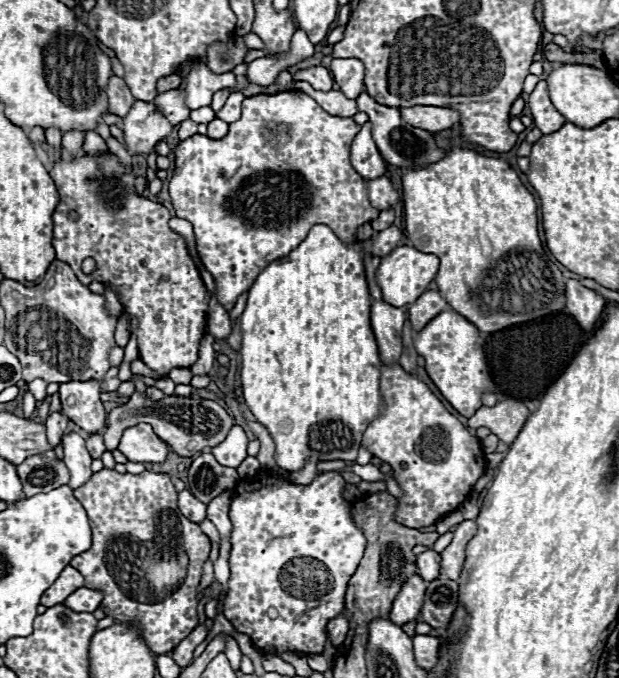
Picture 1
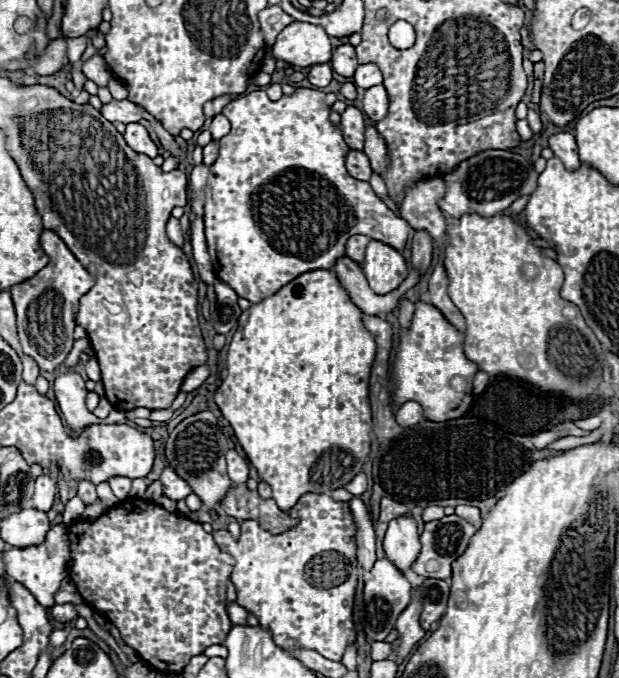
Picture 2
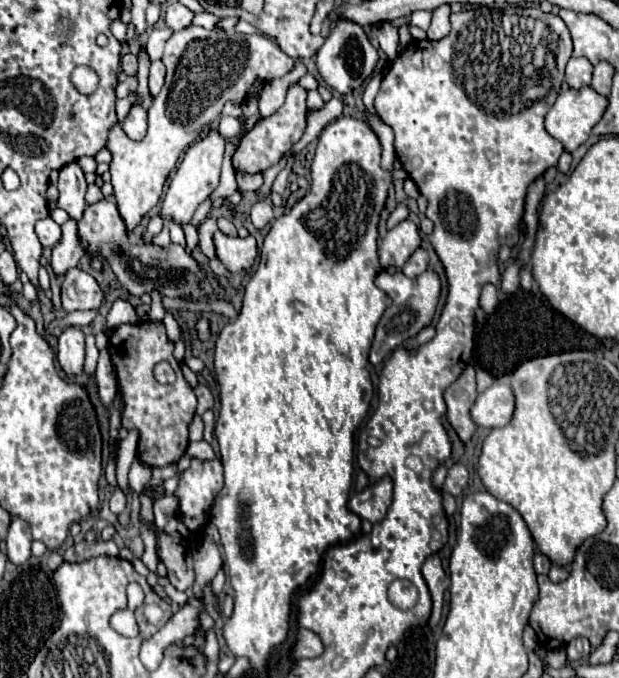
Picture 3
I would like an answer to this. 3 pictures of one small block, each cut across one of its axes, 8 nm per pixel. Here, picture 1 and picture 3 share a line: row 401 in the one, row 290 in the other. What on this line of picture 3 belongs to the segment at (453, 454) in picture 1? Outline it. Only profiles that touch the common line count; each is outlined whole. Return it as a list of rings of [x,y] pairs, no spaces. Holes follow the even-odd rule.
[[[426,270],[422,276],[418,276],[414,280],[406,278],[402,272],[398,272],[398,274],[380,272],[376,276],[376,286],[380,290],[384,290],[392,298],[392,304],[386,308],[386,312],[382,314],[382,318],[380,318],[378,326],[376,326],[376,336],[374,336],[372,350],[370,350],[370,362],[372,364],[380,364],[394,348],[406,344],[424,326],[430,324],[430,320],[434,316],[434,310],[436,310],[436,304],[438,304],[440,278],[432,270]]]

